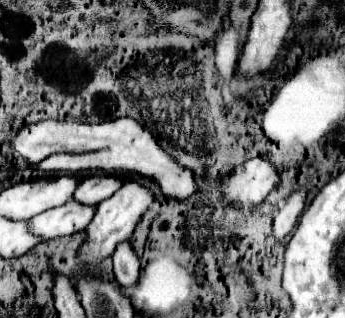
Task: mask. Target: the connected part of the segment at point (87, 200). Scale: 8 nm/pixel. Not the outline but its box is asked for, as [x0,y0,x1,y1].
[73,176,123,206]

